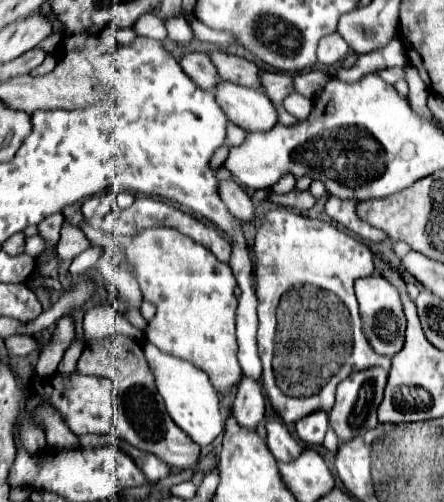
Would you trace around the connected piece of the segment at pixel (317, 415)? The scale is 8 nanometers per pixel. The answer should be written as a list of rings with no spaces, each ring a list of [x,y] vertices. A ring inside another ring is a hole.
[[[313,412],[309,416],[305,416],[303,420],[299,420],[295,424],[297,434],[303,442],[307,442],[309,446],[315,444],[323,444],[325,432],[329,428],[329,420],[327,420],[327,412]]]

